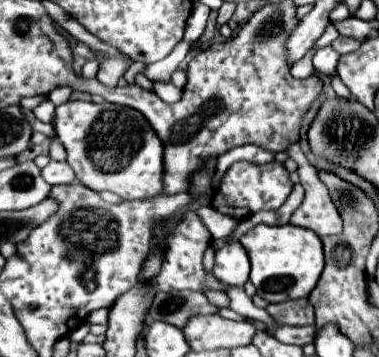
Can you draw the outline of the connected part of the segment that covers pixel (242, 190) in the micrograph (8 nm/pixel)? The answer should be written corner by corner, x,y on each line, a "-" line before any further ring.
237,161
225,171
221,185
211,199
211,207
215,211
221,211
221,213
241,221
263,209
269,209
269,211
279,209
287,201
291,191
293,191
293,183
291,183
289,171
285,169
283,163
271,161
265,165
257,165
257,163
249,163
249,161

